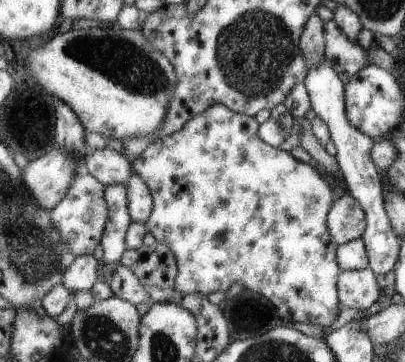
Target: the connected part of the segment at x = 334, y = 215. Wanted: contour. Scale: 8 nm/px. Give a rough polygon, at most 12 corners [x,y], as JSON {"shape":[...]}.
{"shape":[[348,192],[326,227],[336,246],[362,237],[365,215]]}

